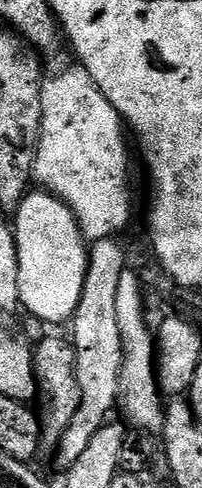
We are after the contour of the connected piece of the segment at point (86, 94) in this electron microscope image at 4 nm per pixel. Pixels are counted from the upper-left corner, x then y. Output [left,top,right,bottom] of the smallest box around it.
[33,65,131,242]

